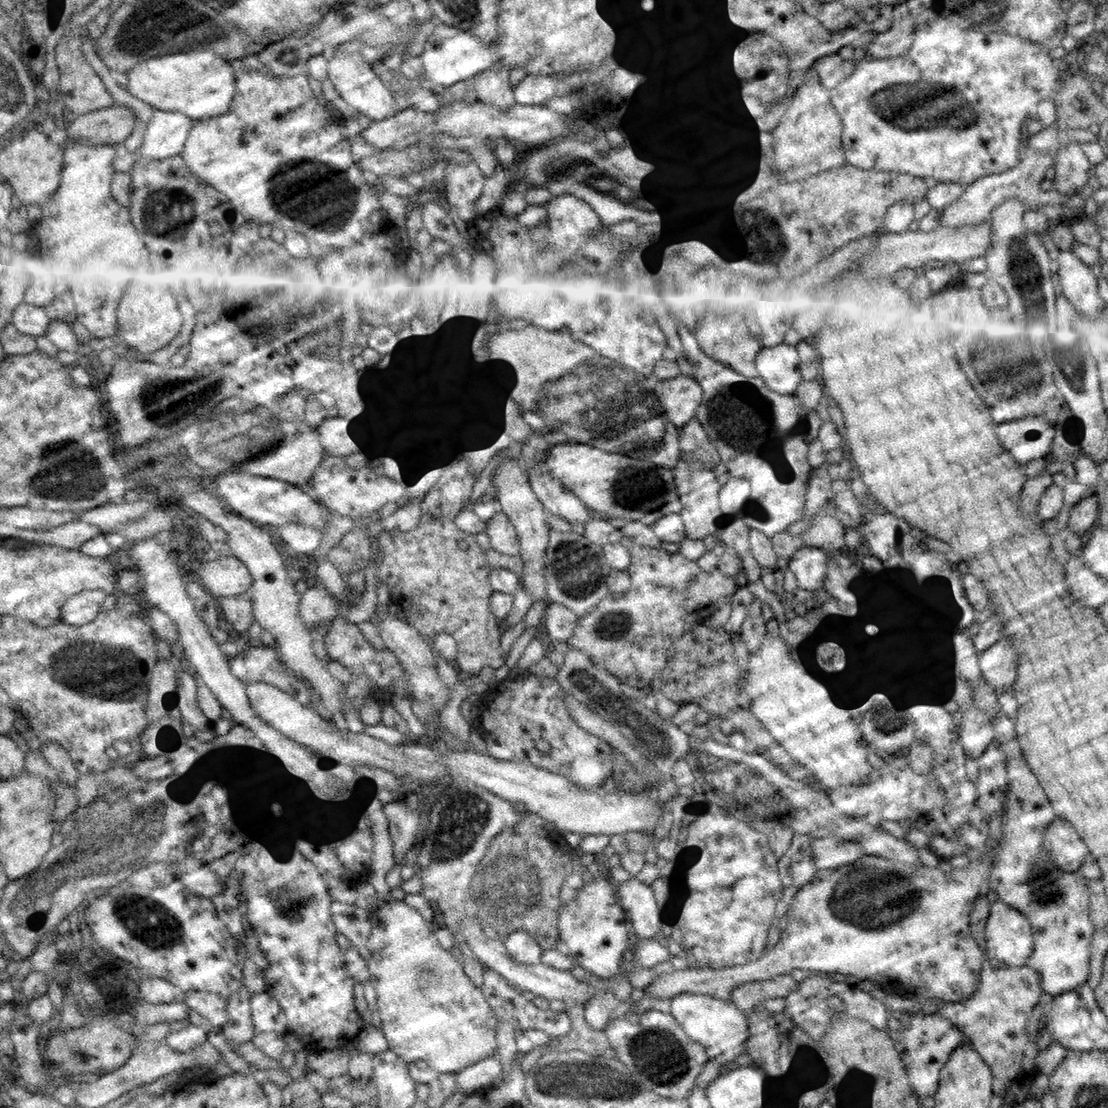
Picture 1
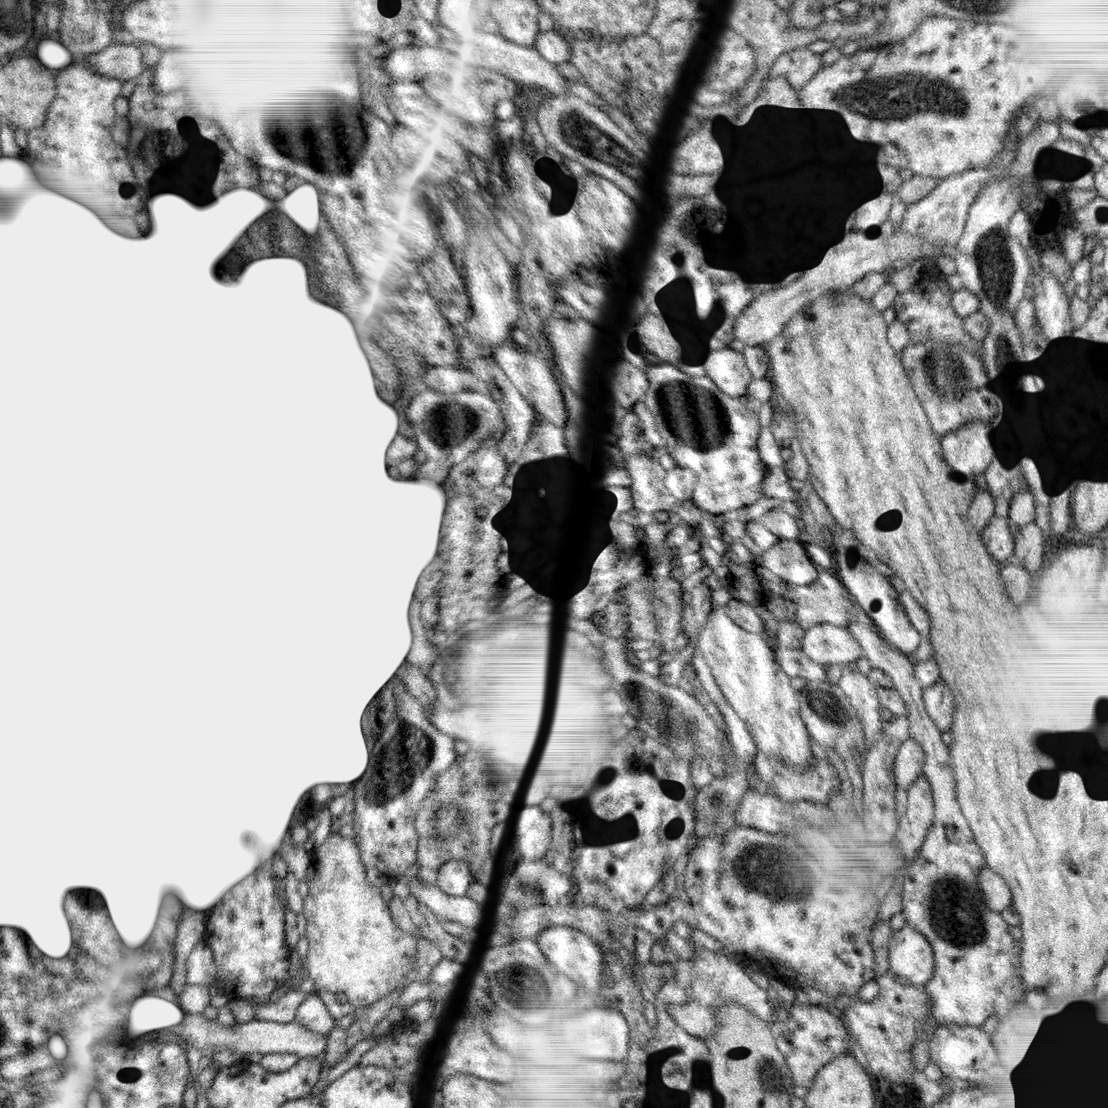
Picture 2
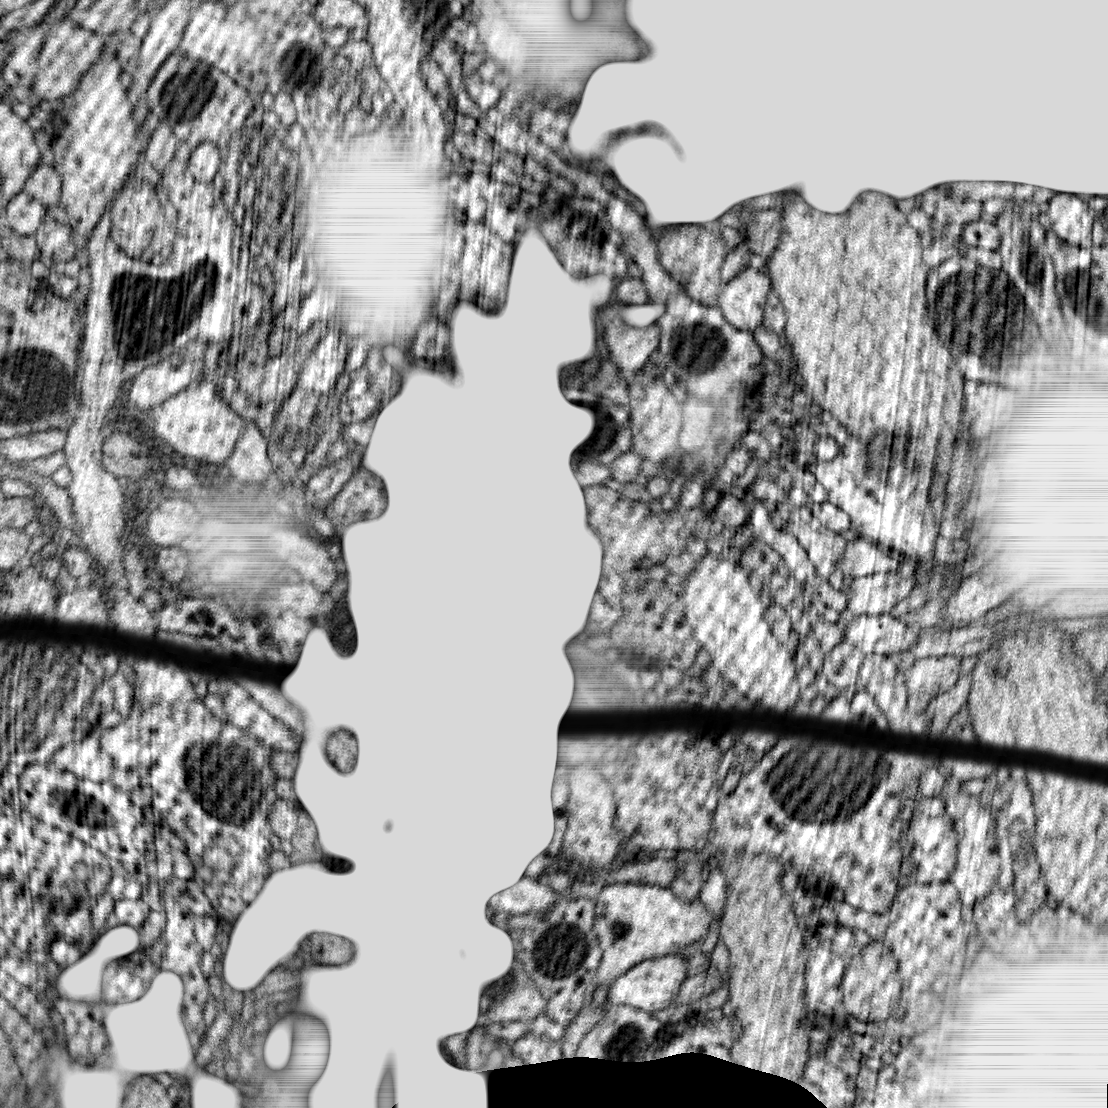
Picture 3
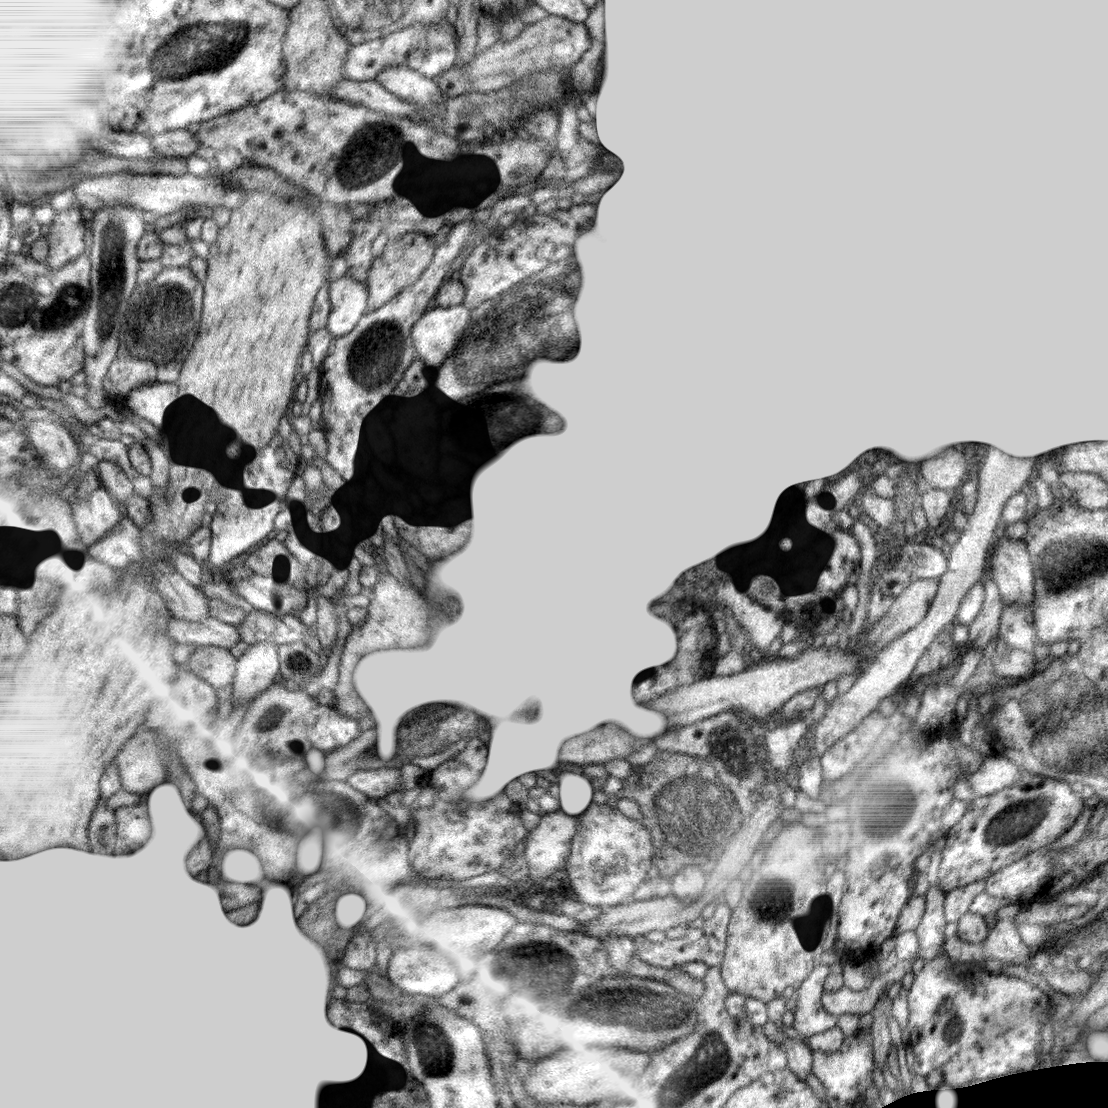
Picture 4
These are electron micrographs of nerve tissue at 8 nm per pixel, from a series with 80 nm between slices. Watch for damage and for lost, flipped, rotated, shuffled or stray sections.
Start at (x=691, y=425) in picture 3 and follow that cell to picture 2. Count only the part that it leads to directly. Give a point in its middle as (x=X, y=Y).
(x=679, y=483)

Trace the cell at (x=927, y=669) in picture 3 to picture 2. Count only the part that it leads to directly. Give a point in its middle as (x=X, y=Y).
(x=908, y=765)

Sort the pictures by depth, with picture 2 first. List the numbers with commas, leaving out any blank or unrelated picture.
2, 1, 4, 3

